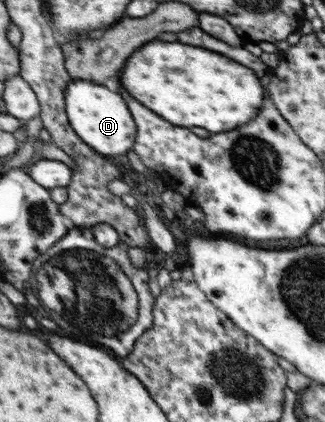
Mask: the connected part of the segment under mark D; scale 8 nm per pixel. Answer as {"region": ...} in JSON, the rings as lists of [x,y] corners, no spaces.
{"region":[[[72,79],[65,93],[68,120],[77,136],[80,136],[85,144],[96,149],[105,157],[127,154],[129,150],[132,150],[137,130],[135,130],[135,122],[131,118],[131,111],[123,102],[120,93],[115,94],[105,86],[99,86],[99,84],[93,84],[93,82],[83,79]]]}

